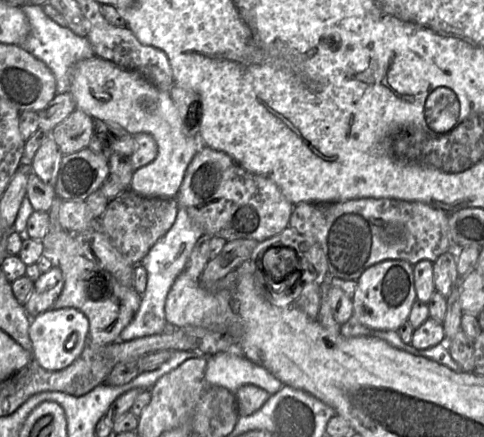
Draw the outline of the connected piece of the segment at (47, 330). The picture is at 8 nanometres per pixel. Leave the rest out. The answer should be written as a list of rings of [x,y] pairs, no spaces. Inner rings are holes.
[[[51,308],[32,318],[28,333],[32,343],[33,359],[42,368],[57,371],[66,368],[81,355],[89,338],[89,321],[81,311],[75,308]],[[76,338],[75,346],[68,350],[66,348],[68,340],[74,341]]]

